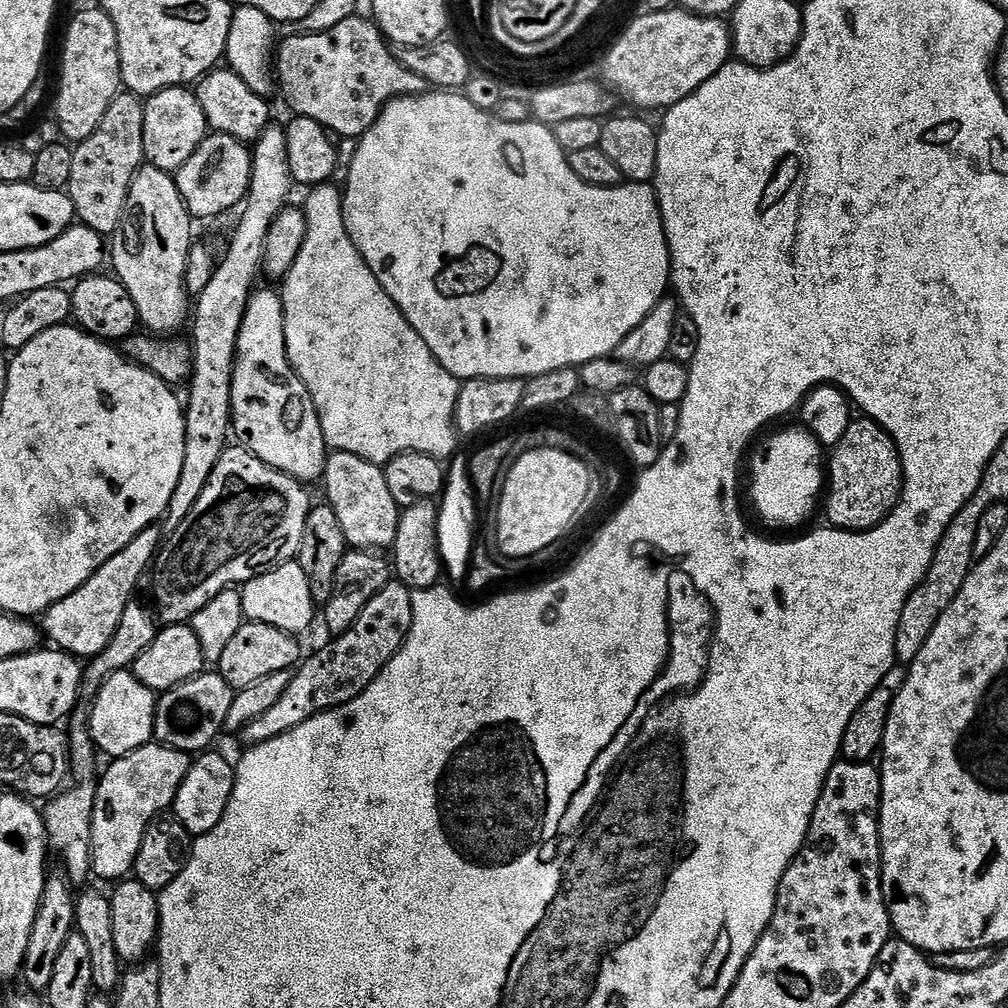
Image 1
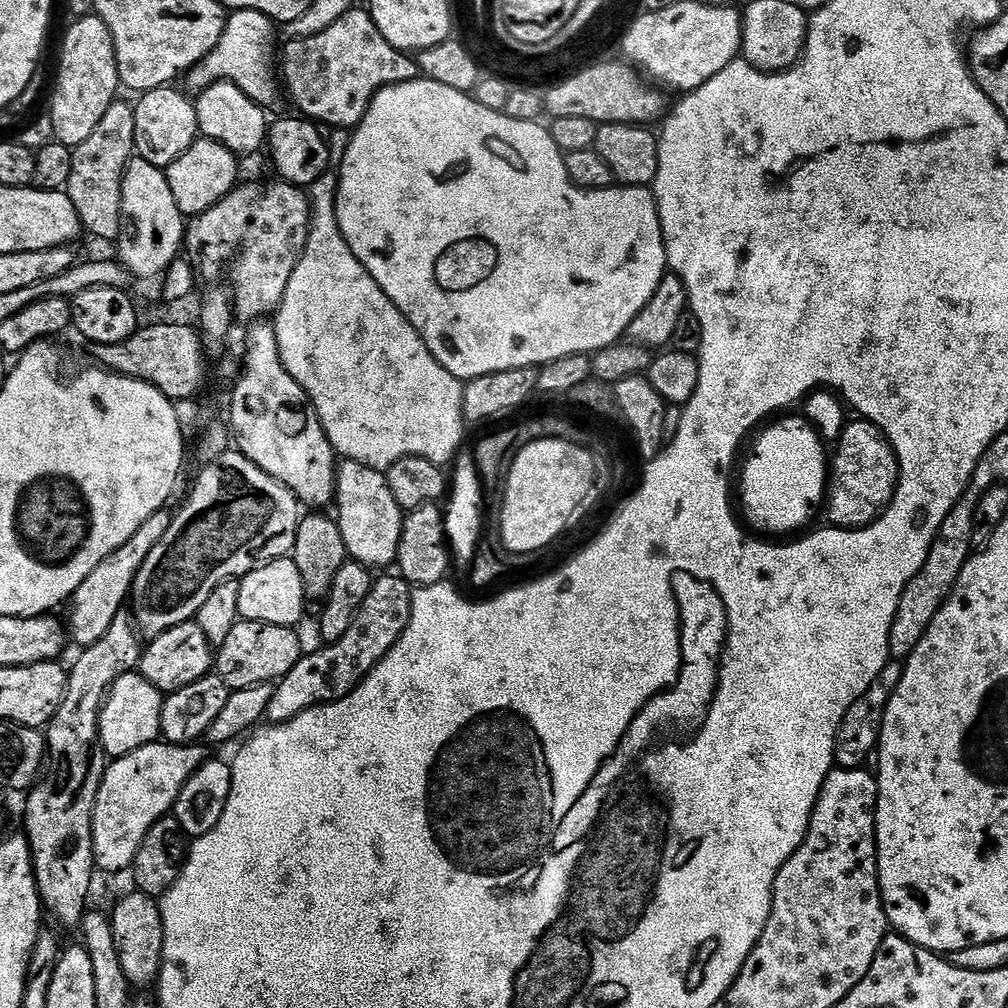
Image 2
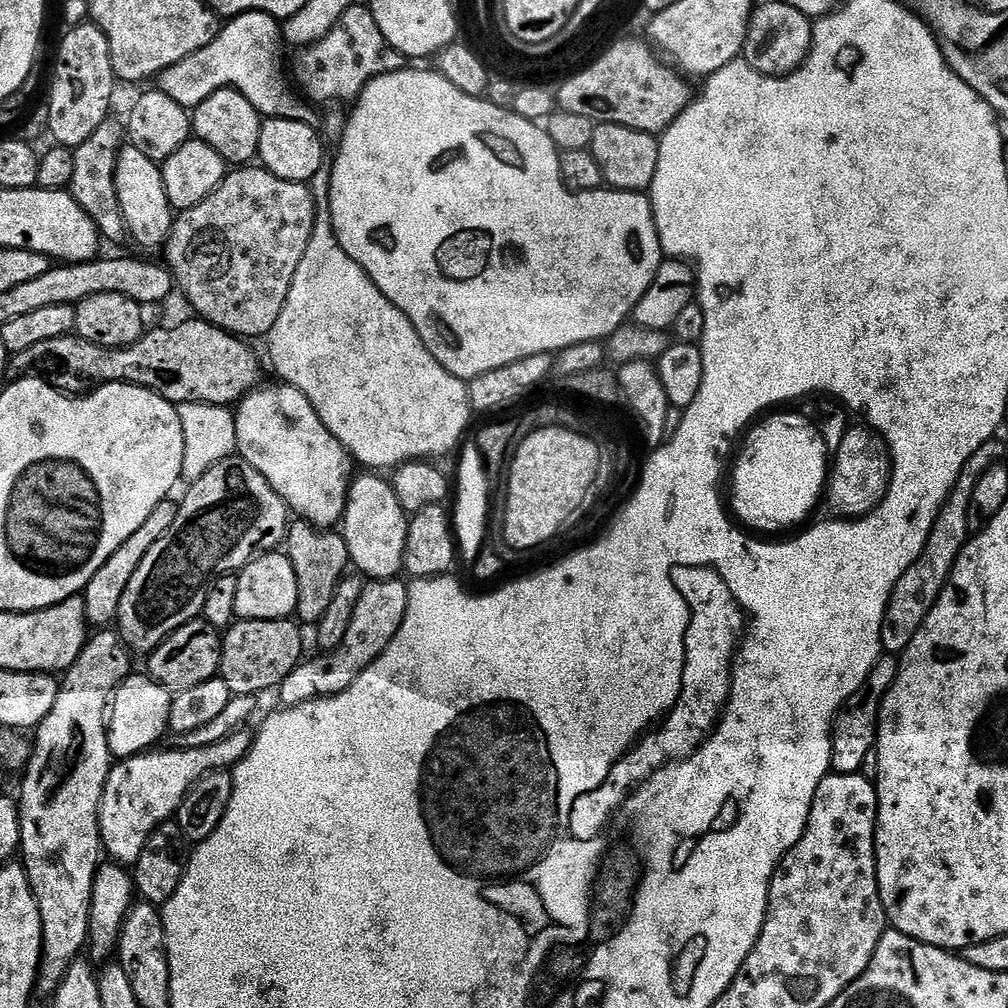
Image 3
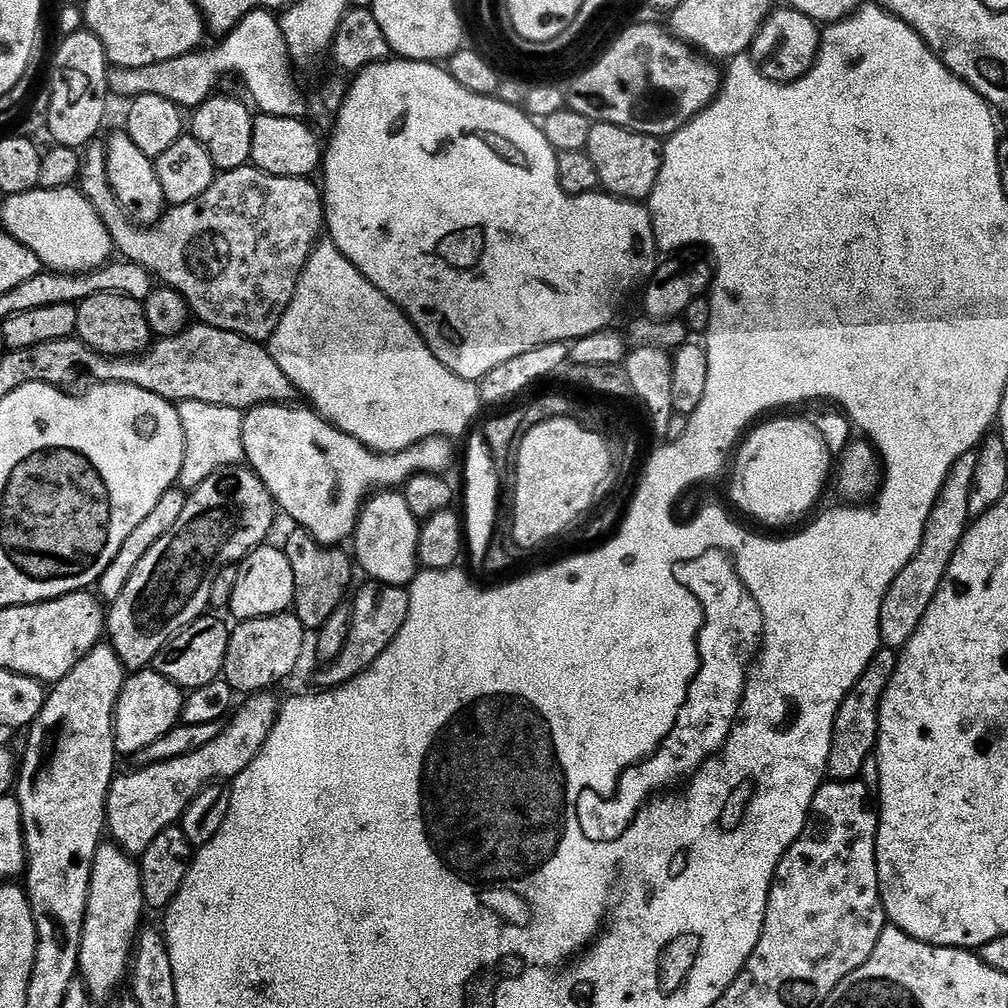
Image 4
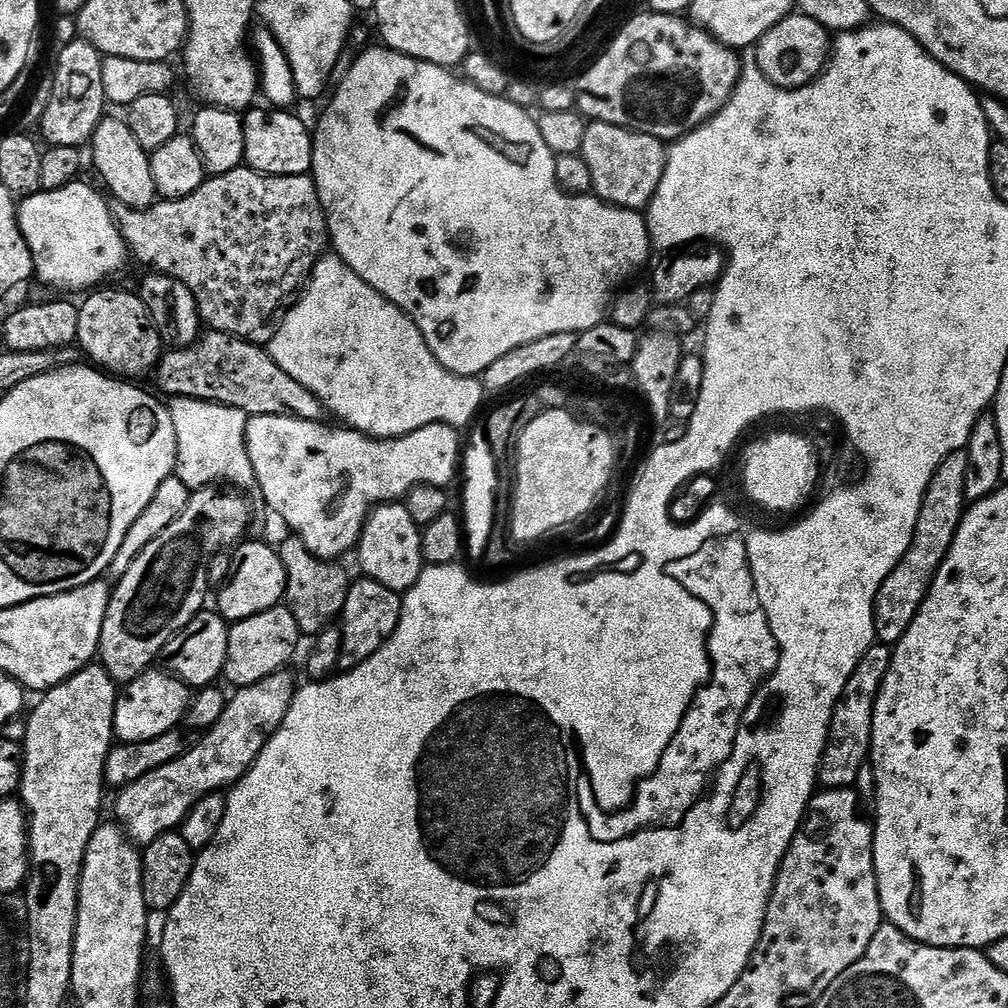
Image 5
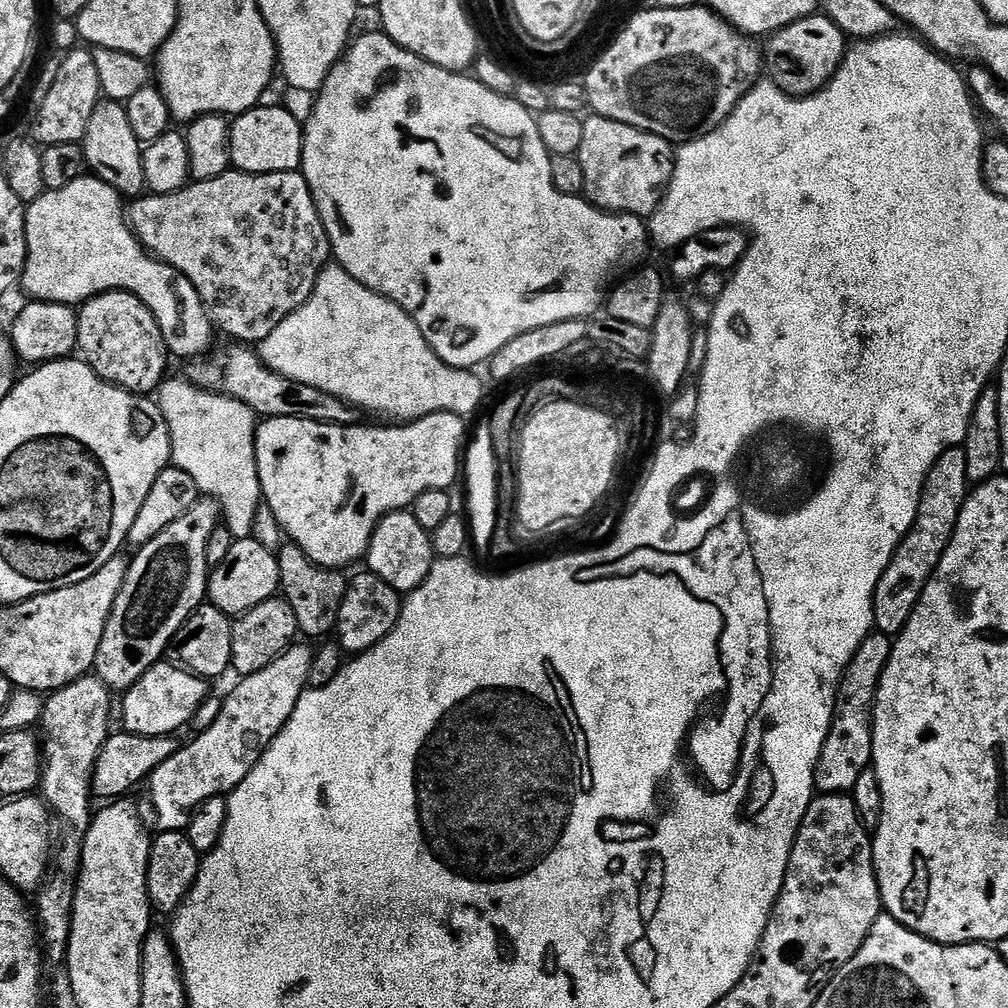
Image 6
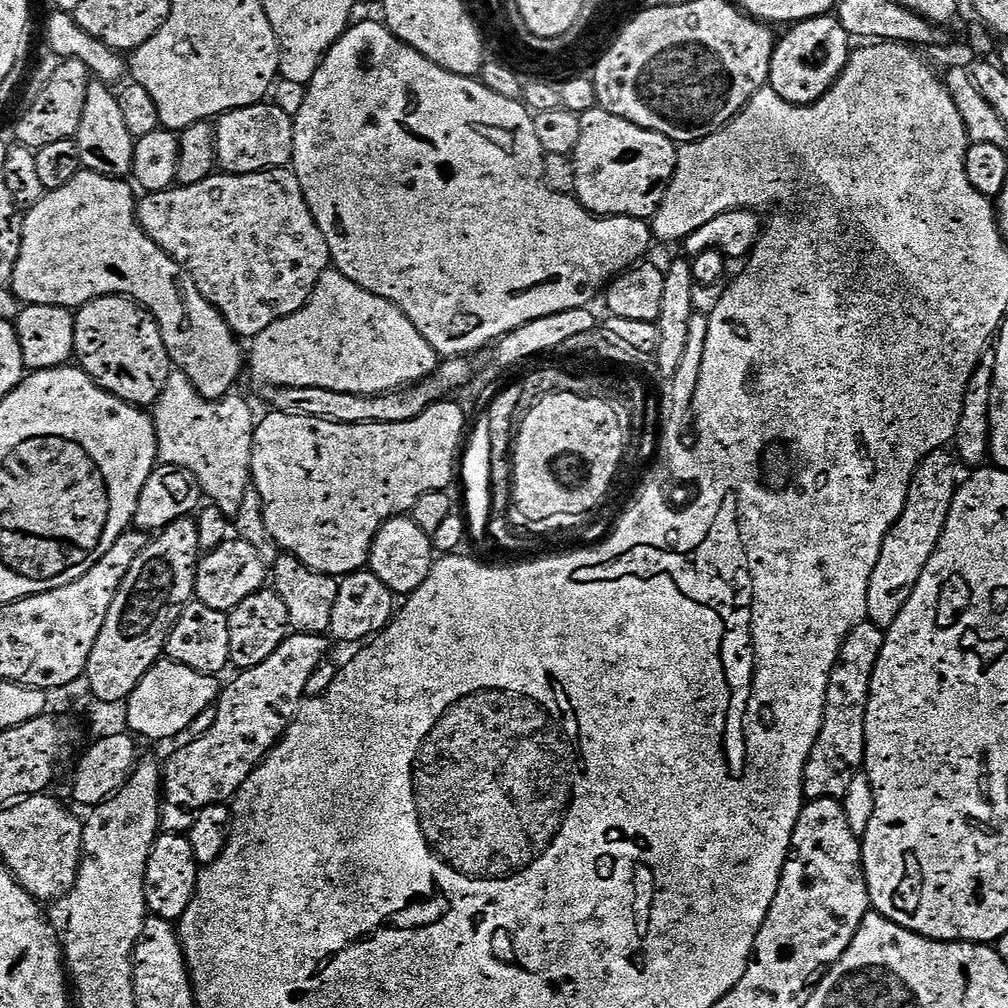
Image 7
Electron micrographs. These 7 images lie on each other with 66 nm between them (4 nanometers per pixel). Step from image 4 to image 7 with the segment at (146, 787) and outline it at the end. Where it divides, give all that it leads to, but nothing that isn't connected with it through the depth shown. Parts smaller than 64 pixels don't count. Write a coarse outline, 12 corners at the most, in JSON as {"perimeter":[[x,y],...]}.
{"perimeter":[[292,634],[223,689],[211,730],[162,774],[187,834],[284,739],[329,655]]}

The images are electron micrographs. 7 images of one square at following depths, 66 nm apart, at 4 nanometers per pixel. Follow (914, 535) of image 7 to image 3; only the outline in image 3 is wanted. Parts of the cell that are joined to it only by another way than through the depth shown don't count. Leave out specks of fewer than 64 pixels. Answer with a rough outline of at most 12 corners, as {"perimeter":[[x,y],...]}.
{"perimeter":[[996,438],[968,460],[924,552],[898,582],[883,651],[903,654],[970,539],[976,481],[1005,459]]}

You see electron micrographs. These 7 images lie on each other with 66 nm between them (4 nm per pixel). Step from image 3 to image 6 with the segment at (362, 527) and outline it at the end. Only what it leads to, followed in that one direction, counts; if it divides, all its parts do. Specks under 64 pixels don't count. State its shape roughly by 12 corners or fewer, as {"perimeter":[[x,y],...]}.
{"perimeter":[[411,511],[382,517],[367,571],[407,594],[433,563]]}

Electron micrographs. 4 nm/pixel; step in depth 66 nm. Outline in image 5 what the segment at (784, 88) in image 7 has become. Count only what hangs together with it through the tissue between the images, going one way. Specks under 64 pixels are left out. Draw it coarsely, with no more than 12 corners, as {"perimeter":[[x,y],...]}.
{"perimeter":[[793,14],[755,45],[754,63],[779,88],[813,84],[830,33]]}

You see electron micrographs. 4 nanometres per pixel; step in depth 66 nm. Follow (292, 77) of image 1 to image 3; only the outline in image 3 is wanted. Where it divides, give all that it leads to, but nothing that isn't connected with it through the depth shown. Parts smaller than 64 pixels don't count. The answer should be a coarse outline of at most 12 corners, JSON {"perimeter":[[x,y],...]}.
{"perimeter":[[351,3],[299,51],[297,85],[317,105],[355,101],[407,67],[371,7]]}

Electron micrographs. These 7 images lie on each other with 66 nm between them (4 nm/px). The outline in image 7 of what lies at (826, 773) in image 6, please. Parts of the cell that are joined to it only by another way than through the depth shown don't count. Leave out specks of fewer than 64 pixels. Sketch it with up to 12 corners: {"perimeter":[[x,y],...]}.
{"perimeter":[[885,629],[849,632],[804,771],[808,800],[844,798],[865,763]]}

